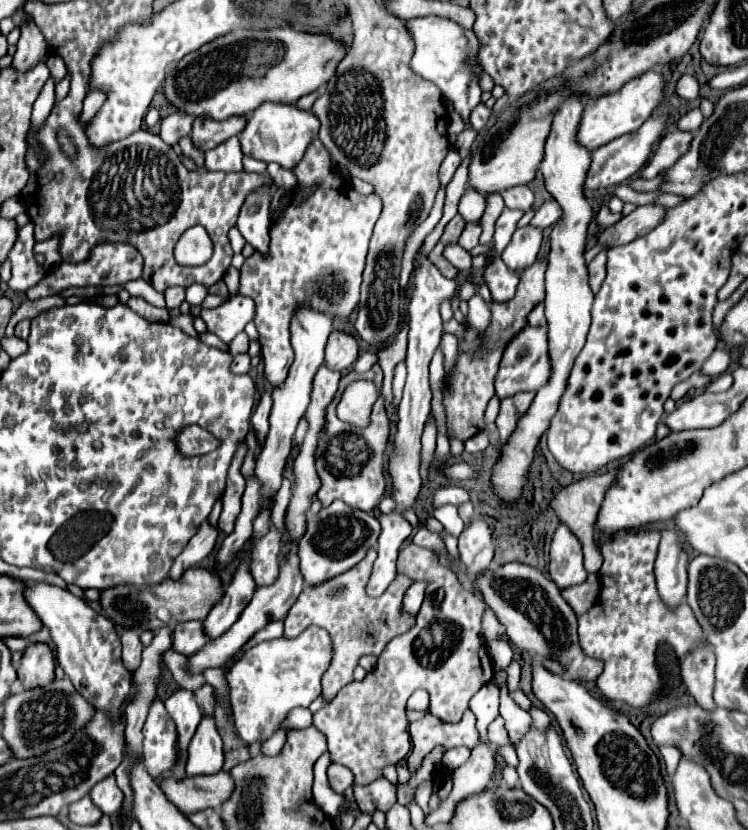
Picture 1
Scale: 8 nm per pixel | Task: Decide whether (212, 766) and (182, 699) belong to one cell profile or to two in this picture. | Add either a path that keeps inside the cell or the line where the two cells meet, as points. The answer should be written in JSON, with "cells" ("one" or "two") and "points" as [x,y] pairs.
{"cells":"two","points":[[186,775],[187,748],[191,738],[194,736],[195,730],[198,729],[198,725],[201,723],[203,714]]}

